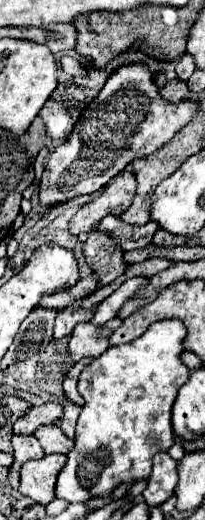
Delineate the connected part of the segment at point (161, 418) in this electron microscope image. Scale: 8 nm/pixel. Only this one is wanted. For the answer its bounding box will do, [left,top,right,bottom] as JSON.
[57,319,189,503]

